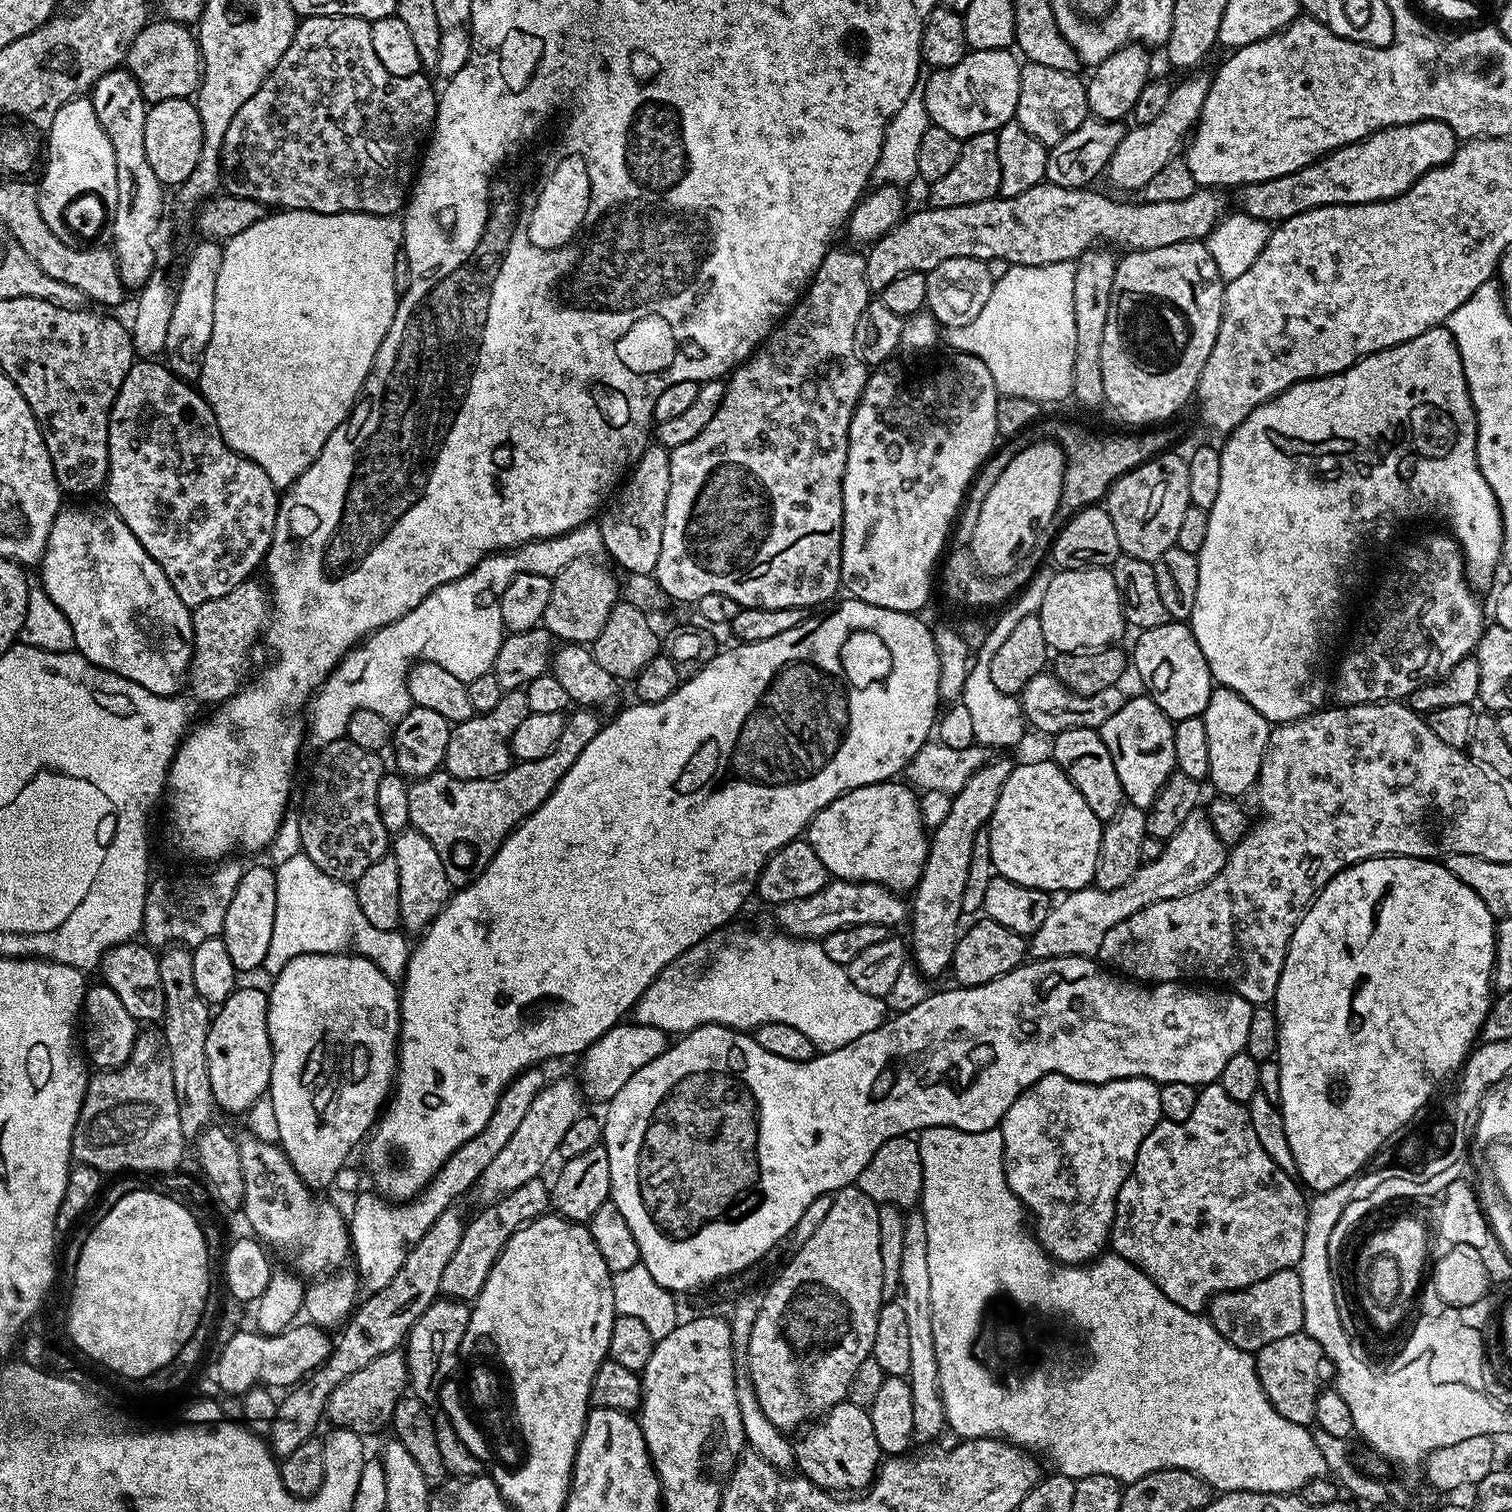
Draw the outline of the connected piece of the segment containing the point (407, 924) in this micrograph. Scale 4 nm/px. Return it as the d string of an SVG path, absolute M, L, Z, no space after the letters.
M409 826L404 832L397 832L390 840L390 855L398 862L398 906L400 907L400 928L405 933L423 933L436 921L436 915L443 910L450 895L450 885L442 858L434 850L434 842L418 829Z

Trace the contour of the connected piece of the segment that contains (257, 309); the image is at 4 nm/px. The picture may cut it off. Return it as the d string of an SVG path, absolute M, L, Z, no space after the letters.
M276 210L265 214L261 220L254 222L250 230L234 234L223 245L222 267L218 269L218 286L214 286L214 334L206 346L200 366L198 391L206 398L222 438L236 452L250 458L274 482L277 490L287 489L302 473L312 467L314 458L326 446L326 438L343 422L364 388L366 378L372 365L376 363L378 346L394 322L398 295L394 288L394 258L402 249L404 226L399 215L379 216L365 212L339 212L338 214L318 214L306 210Z

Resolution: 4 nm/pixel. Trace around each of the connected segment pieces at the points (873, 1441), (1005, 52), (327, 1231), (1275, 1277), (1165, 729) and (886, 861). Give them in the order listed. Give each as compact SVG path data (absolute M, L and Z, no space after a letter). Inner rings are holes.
M850 1403L836 1404L830 1411L807 1429L804 1440L795 1441L795 1467L799 1475L805 1476L811 1484L823 1492L833 1494L860 1494L875 1481L876 1473L882 1463L882 1453L878 1438L874 1438L874 1422L870 1422L867 1408Z
M1009 49L969 51L968 55L958 62L958 66L938 68L931 73L929 80L923 81L924 101L929 121L935 127L946 130L961 138L967 138L983 132L996 132L1003 124L1015 117L1018 106L1018 90L1020 89L1021 61Z
M248 1134L246 1138L240 1138L237 1143L239 1157L242 1165L243 1176L243 1202L241 1211L253 1232L263 1243L274 1244L280 1252L290 1254L294 1260L295 1271L304 1278L316 1278L321 1275L331 1274L345 1267L346 1260L351 1257L351 1241L349 1225L344 1214L335 1208L334 1205L322 1200L315 1191L309 1188L293 1164L285 1155L282 1148L277 1143L258 1139L256 1136Z
M1296 1268L1278 1270L1270 1274L1270 1278L1262 1278L1262 1282L1254 1282L1237 1292L1219 1292L1208 1301L1206 1318L1214 1330L1226 1338L1226 1342L1240 1351L1260 1352L1262 1346L1270 1346L1270 1342L1303 1329L1302 1278L1299 1271Z
M1139 694L1125 699L1118 714L1110 714L1098 729L1110 758L1114 758L1114 770L1118 770L1118 782L1122 782L1124 799L1135 808L1147 810L1154 802L1158 790L1177 771L1174 758L1174 724L1151 696Z
M885 782L867 784L849 792L843 792L809 822L806 839L810 847L822 858L829 877L838 880L861 880L867 884L880 884L892 892L908 894L920 881L924 863L928 857L929 833L924 827L917 793L907 783Z

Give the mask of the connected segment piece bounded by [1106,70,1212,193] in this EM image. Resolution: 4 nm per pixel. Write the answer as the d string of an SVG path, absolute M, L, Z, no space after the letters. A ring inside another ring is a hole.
M1204 70L1189 75L1192 76L1189 80L1182 81L1180 85L1177 83L1173 87L1162 114L1158 114L1154 122L1136 124L1125 131L1122 142L1118 142L1118 150L1114 150L1106 169L1106 177L1108 176L1114 187L1121 188L1124 192L1139 193L1146 186L1146 182L1150 182L1150 178L1154 178L1154 174L1158 174L1158 170L1166 166L1166 162L1177 159L1179 152L1176 151L1179 150L1180 143L1182 148L1186 137L1199 122L1206 94L1210 90L1212 76L1202 71Z

